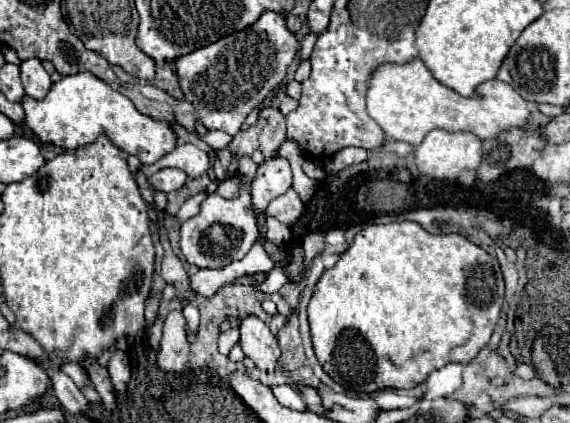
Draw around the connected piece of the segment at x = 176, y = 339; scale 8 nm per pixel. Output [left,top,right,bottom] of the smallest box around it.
[157,310,189,372]

